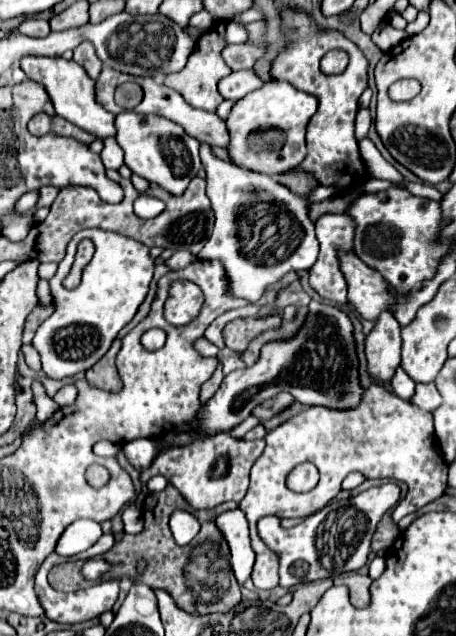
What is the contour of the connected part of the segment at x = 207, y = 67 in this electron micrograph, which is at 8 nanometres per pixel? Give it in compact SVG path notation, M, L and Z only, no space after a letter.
M214 21L214 25L198 39L198 45L194 49L194 53L190 55L188 59L188 65L178 71L178 73L170 73L166 79L164 79L164 85L168 85L170 89L178 91L184 101L190 105L190 107L198 107L198 109L204 109L204 111L210 111L214 113L216 107L224 101L224 97L218 93L218 81L226 75L232 73L232 69L226 65L226 61L222 59L222 49L228 45L226 43L226 21Z

